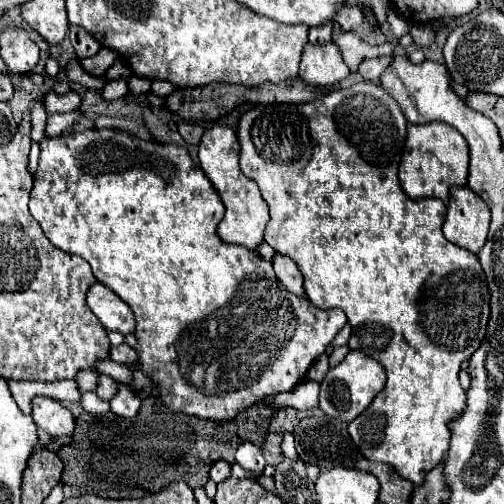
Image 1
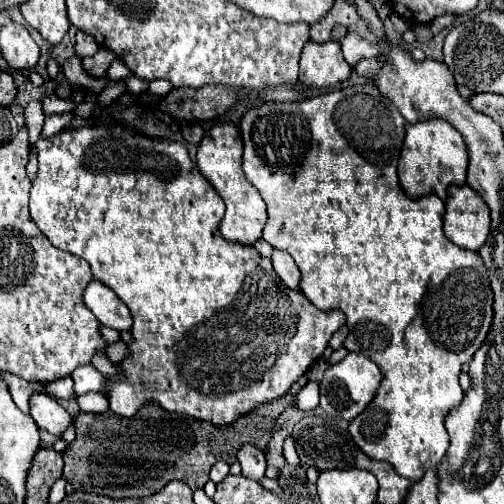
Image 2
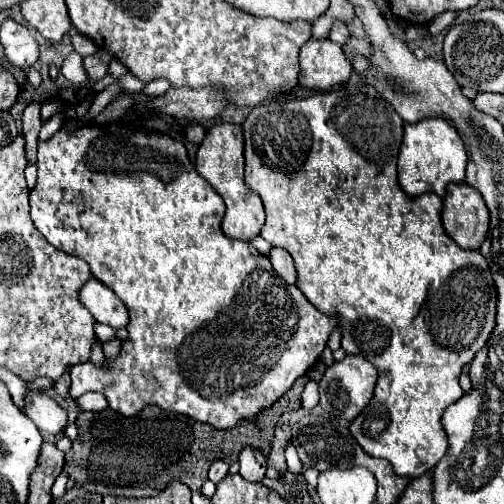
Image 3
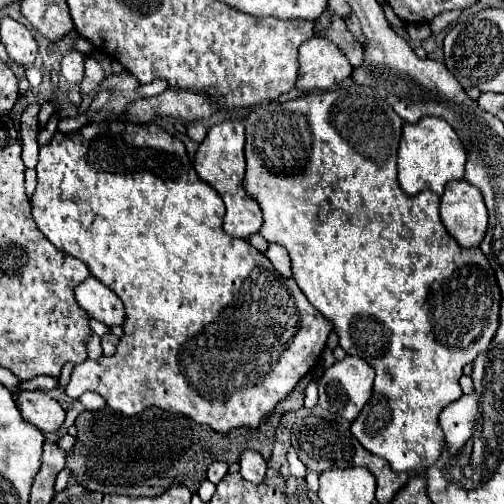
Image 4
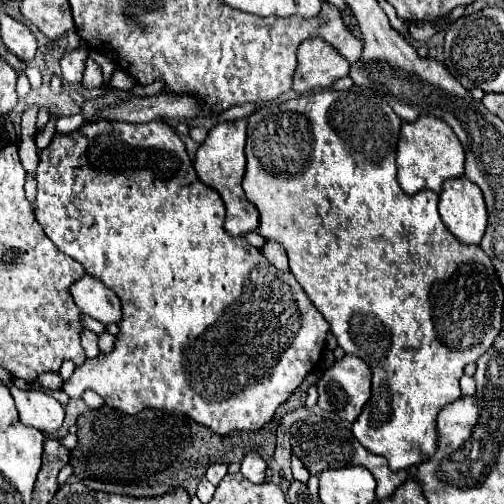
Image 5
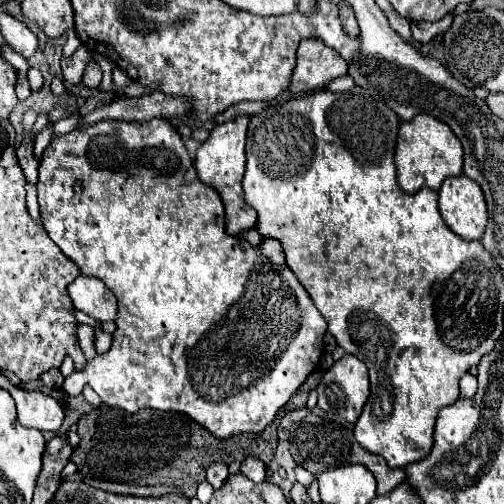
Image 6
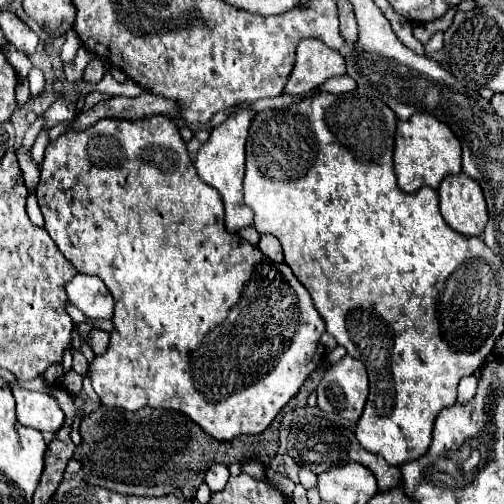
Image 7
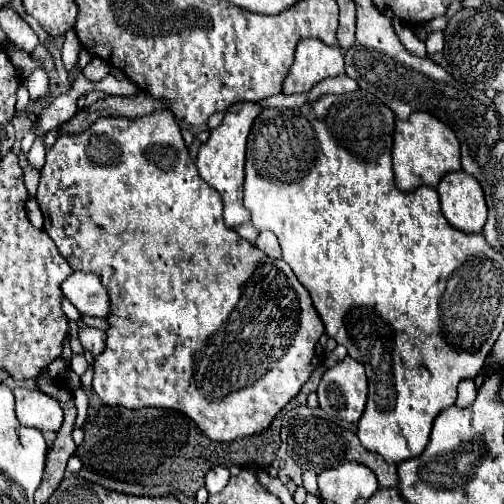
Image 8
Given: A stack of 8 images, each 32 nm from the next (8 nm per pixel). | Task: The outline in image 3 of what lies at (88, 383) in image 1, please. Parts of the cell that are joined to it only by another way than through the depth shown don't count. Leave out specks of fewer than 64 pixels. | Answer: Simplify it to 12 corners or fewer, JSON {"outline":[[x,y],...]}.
{"outline":[[180,140],[38,142],[30,214],[126,304],[68,394],[228,430],[336,318]]}

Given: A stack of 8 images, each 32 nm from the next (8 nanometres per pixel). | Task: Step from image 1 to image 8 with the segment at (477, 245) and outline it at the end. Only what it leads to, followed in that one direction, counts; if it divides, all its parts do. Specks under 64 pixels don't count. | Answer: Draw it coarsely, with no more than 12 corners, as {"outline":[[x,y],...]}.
{"outline":[[464,170],[436,186],[446,220],[468,234],[488,216],[482,186]]}

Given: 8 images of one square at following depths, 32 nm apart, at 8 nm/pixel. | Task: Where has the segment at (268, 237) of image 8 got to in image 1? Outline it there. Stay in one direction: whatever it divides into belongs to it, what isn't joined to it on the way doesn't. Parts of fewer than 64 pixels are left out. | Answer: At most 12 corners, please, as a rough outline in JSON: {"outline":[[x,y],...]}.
{"outline":[[286,254],[272,258],[278,280],[296,296],[306,296],[302,274]]}

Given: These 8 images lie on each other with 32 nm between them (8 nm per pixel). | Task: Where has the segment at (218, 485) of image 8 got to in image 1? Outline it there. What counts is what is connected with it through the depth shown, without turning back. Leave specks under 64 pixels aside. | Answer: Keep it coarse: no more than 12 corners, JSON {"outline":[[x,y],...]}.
{"outline":[[226,460],[214,462],[210,480],[222,482],[230,476],[230,464]]}

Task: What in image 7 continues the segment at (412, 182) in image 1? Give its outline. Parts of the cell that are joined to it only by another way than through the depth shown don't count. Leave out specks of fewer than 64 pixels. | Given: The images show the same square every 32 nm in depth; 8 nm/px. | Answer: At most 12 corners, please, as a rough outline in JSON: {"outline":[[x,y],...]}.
{"outline":[[418,112],[398,120],[394,172],[404,192],[462,170],[454,132]]}

